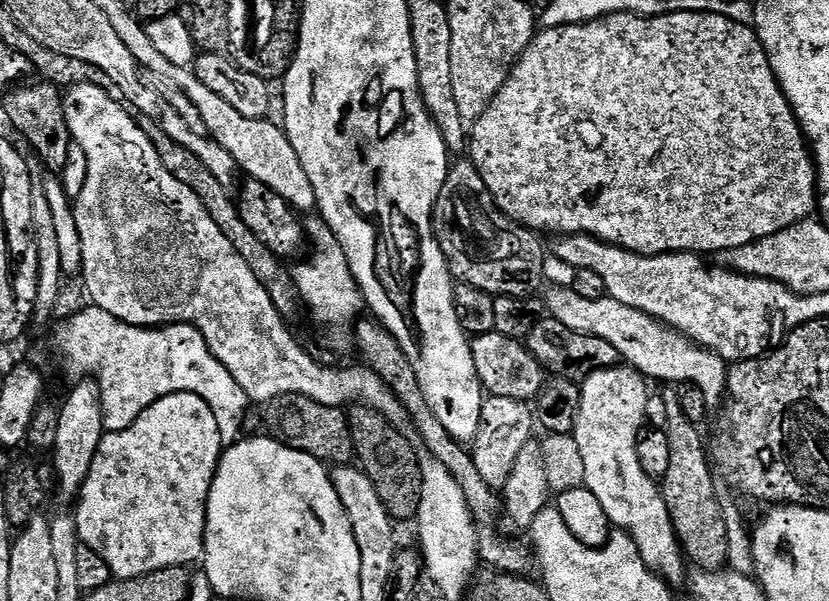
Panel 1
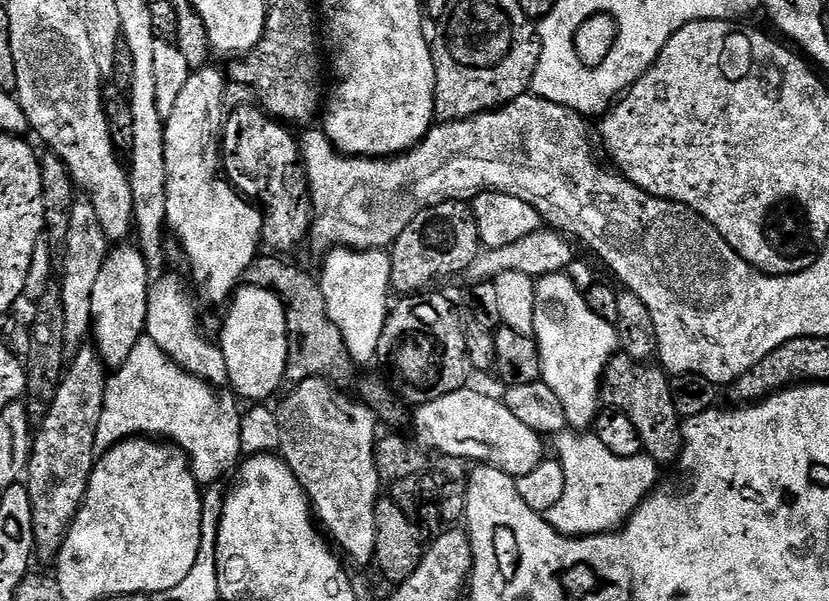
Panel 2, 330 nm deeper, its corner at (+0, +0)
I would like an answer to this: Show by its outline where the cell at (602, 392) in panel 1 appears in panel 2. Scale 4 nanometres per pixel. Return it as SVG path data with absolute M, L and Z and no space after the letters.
M555 272L535 281L534 339L540 350L542 382L558 394L562 410L566 410L568 428L588 430L597 423L598 410L602 408L602 381L613 356L617 355L620 339L616 325L602 322L590 310L582 288L570 277Z

